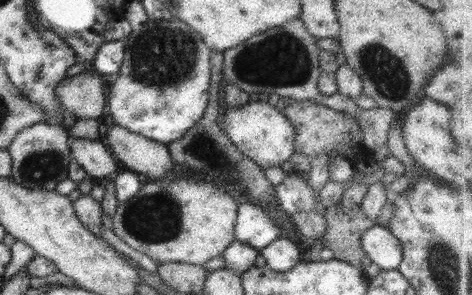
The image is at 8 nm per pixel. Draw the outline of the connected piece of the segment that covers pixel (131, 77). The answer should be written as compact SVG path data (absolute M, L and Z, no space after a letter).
M172 17L172 19L166 20L152 20L149 19L147 22L140 23L138 25L132 26L133 30L130 33L130 36L123 41L124 45L124 58L123 63L120 69L119 77L114 82L114 85L110 86L110 93L108 95L108 113L110 113L110 118L114 120L115 125L120 125L132 133L137 133L142 137L147 137L152 141L157 141L162 144L166 144L170 148L170 143L180 139L188 129L196 125L196 122L202 118L204 115L205 109L208 106L209 92L208 87L210 87L211 81L211 67L210 67L210 53L214 53L208 48L208 45L204 43L200 33L194 31L190 25L180 21L177 17Z

